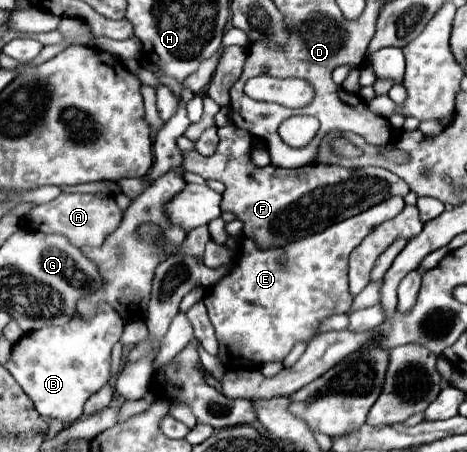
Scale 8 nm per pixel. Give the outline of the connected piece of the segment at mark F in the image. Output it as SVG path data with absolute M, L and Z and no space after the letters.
M233 125L219 129L219 141L221 145L211 157L203 157L195 151L185 151L183 167L187 171L199 173L205 179L217 179L227 187L223 193L221 211L231 211L239 221L243 221L243 237L253 239L261 249L283 247L295 239L303 239L343 219L349 219L373 207L375 203L381 203L383 199L389 199L393 195L405 197L409 193L409 187L403 183L403 179L379 167L349 169L323 163L313 163L297 169L273 165L257 167L249 155L253 147L251 135L245 129L237 129Z

